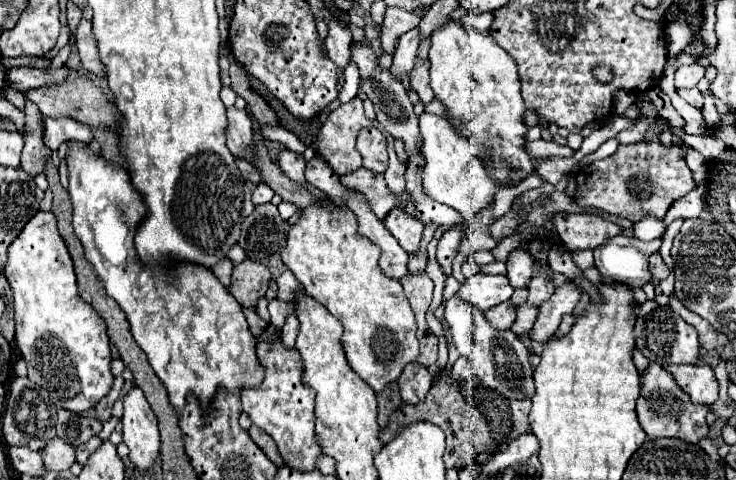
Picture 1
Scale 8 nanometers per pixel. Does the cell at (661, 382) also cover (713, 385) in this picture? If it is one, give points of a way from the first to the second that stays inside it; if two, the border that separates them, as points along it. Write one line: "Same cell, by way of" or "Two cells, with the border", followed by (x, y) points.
Two cells, with the border (664, 365), (668, 373), (675, 377), (680, 389), (683, 389), (688, 394), (688, 397), (691, 397), (691, 402), (710, 406)

